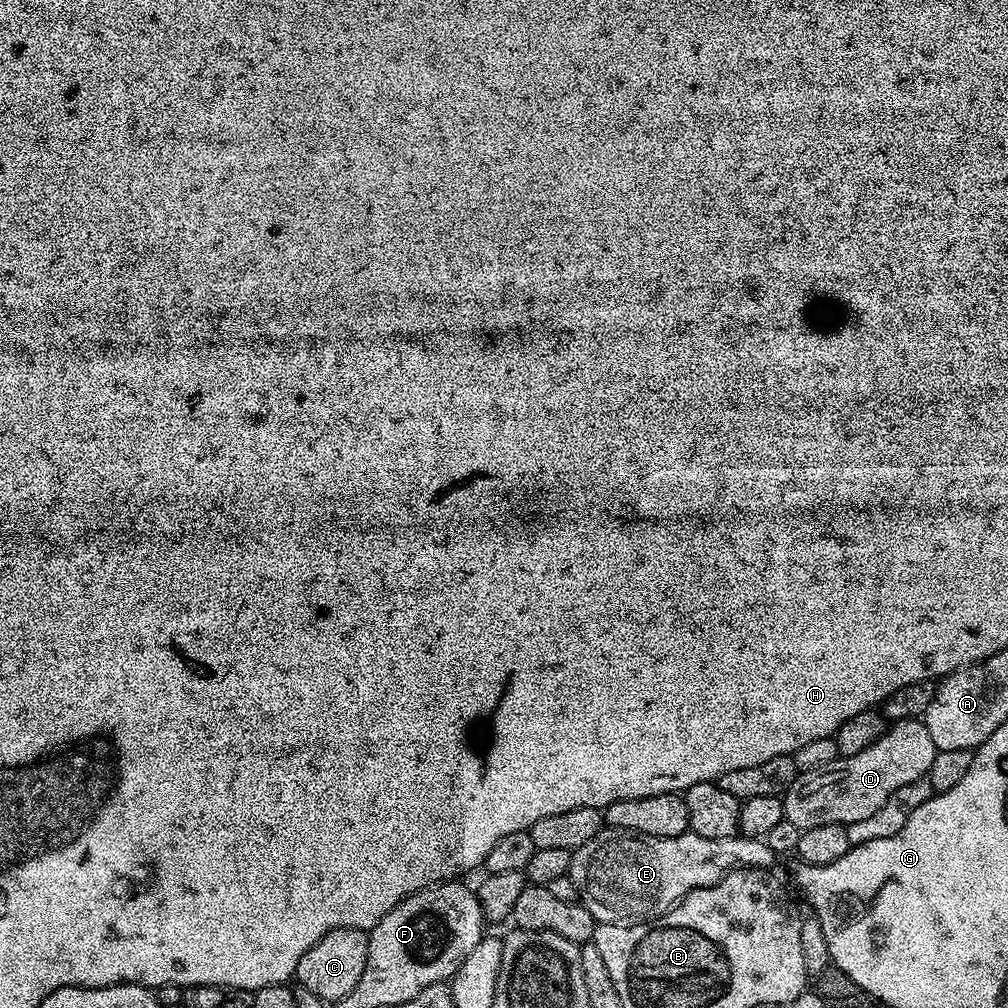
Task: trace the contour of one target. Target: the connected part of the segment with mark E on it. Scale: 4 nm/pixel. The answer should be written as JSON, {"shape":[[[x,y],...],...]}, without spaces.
{"shape":[[[691,830],[680,836],[638,836],[627,832],[595,836],[586,846],[572,853],[568,877],[574,882],[579,899],[587,908],[593,921],[602,924],[631,924],[651,922],[665,916],[685,896],[696,888],[714,886],[729,872],[737,868],[771,869],[778,860],[777,853],[770,850],[767,840],[751,840],[739,834],[730,838],[702,838]]]}

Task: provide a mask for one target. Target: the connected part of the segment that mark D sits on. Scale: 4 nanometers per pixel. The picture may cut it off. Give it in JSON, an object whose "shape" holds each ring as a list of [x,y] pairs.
{"shape":[[[923,719],[898,720],[889,723],[884,732],[866,750],[858,754],[840,756],[818,770],[797,775],[790,790],[784,793],[784,819],[794,822],[801,830],[831,824],[849,825],[883,806],[886,798],[901,786],[927,777],[937,754],[934,738],[926,730]]]}

